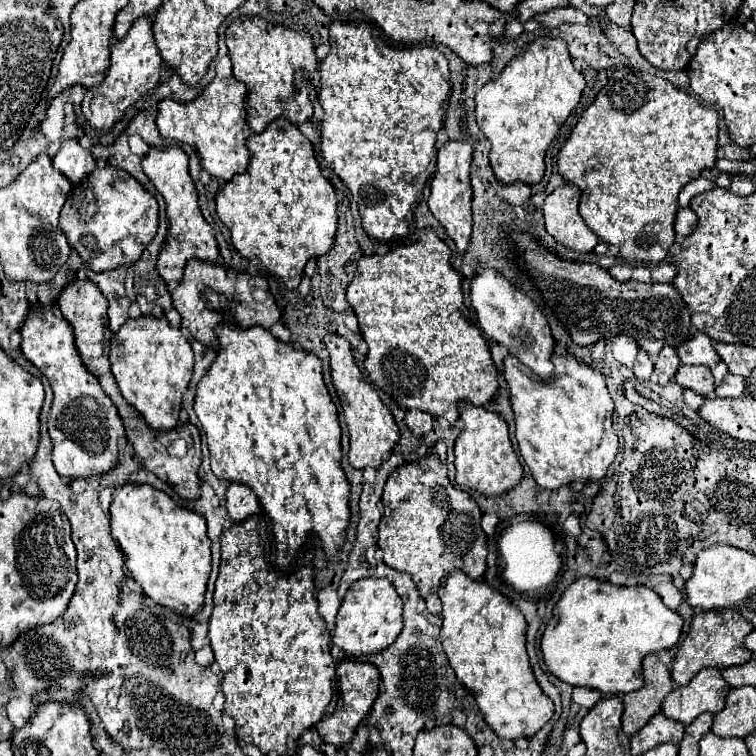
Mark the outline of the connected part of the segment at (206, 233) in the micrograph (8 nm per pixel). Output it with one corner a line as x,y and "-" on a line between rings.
151,147
149,153
141,161
143,173
151,179
151,183
157,187
157,191
163,195
167,203
167,217
169,217
169,233
165,239
165,245
157,259
157,271
159,275
169,281
181,281
183,267
189,259
197,257
201,261
215,263
219,257
219,249
213,237
213,229
207,225
199,211
197,203
197,191
187,171
187,155
181,147

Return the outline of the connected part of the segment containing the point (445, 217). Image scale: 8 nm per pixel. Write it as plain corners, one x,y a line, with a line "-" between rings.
447,141
443,147
437,149
437,171
431,179
431,193
429,193
429,209
435,215
435,219
441,221
447,235
455,241
459,253
463,253
469,245
469,235
473,227
471,217
471,183
469,183
469,171
471,171
471,159
473,159
473,145
469,141

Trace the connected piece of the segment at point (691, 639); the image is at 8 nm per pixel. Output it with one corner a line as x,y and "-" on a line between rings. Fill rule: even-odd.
711,609
703,613
695,613
689,625
689,631
673,659
671,679
677,685
687,685
697,671
705,667
725,669
731,665
741,665
753,657
753,653
743,645
743,639
753,631
753,625
741,617
735,609

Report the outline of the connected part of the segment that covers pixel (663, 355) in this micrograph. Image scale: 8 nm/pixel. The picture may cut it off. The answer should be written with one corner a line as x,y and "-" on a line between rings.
673,347
661,349
661,353
659,353
657,361
655,361
655,377
657,377
657,381
661,385
667,385
673,379
673,375
677,373
679,365
681,365
681,361
679,361

